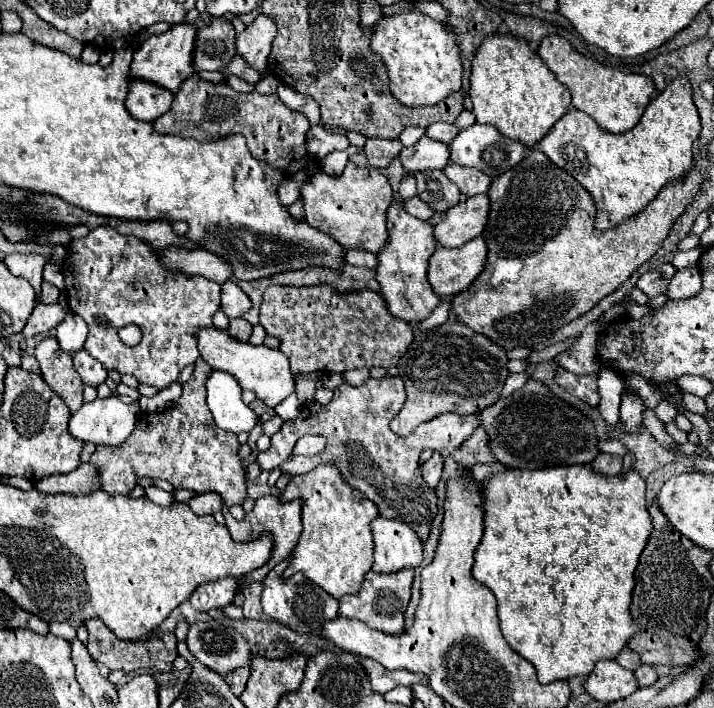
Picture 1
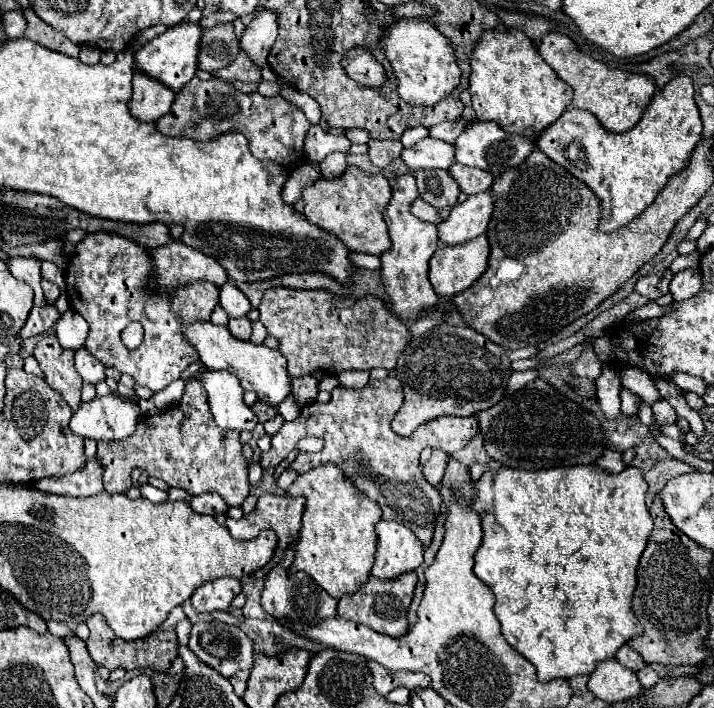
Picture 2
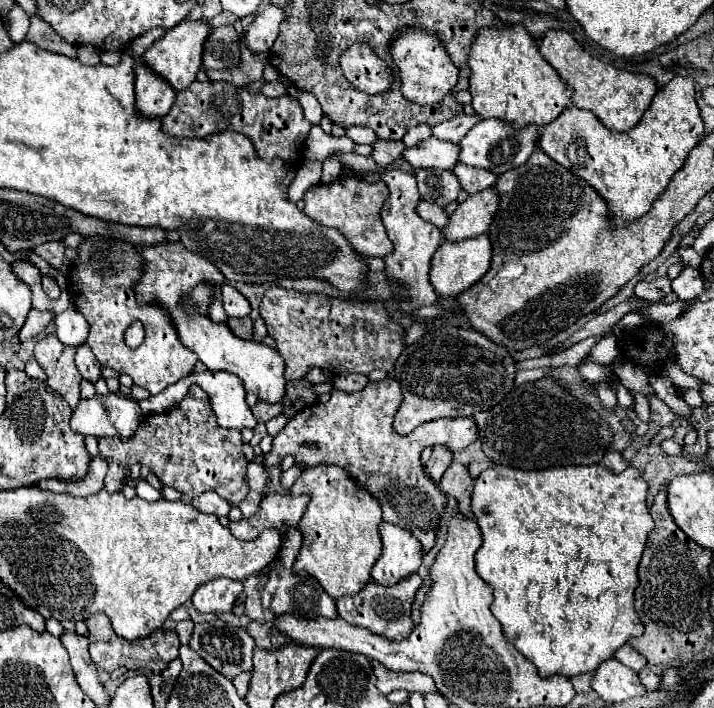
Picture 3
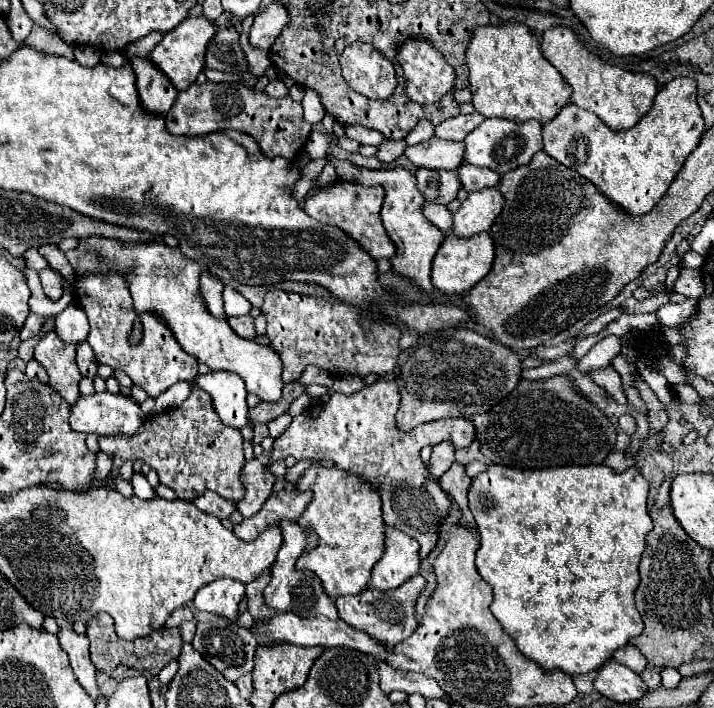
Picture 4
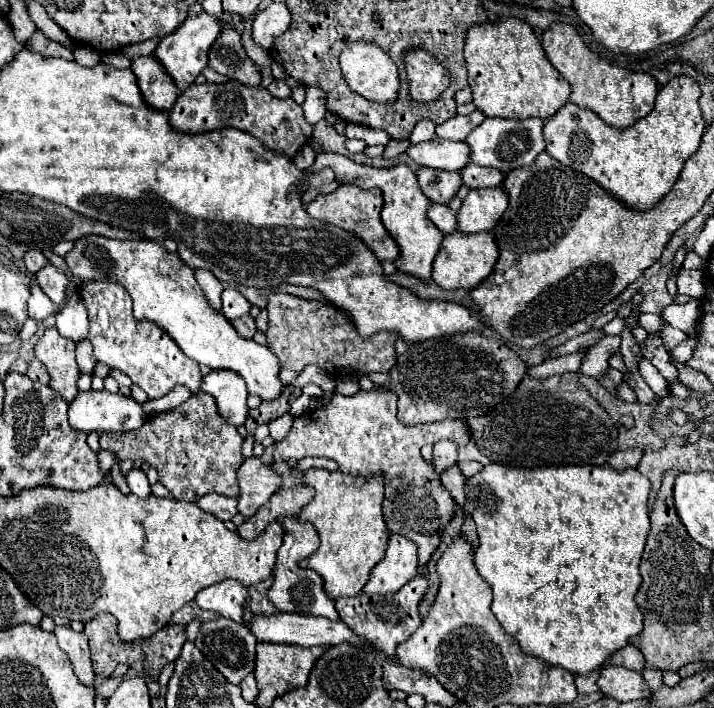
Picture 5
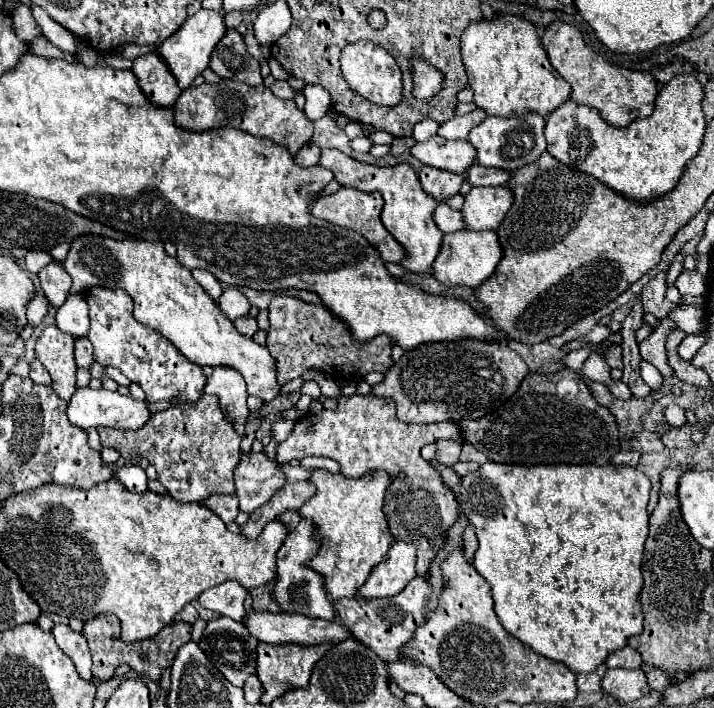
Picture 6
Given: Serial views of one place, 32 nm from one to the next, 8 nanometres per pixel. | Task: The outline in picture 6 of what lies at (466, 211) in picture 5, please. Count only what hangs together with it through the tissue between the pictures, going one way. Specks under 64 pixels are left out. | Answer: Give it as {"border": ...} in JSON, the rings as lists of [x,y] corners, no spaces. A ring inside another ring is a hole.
{"border":[[[476,186],[464,202],[464,222],[468,230],[496,230],[512,206],[512,188]]]}

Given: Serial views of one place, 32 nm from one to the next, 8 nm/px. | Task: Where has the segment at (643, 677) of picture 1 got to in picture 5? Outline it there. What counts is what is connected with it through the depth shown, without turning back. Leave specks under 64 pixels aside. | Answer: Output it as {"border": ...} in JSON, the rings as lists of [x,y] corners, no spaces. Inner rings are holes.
{"border":[[[646,668],[644,672],[644,678],[646,678],[646,684],[650,686],[650,690],[660,690],[664,686],[664,676],[660,670],[656,668]]]}

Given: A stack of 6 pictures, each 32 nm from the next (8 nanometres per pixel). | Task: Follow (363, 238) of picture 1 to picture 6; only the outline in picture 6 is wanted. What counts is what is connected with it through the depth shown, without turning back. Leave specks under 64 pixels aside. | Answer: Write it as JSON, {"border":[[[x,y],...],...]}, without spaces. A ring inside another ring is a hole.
{"border":[[[340,188],[336,194],[330,194],[330,196],[322,196],[314,206],[312,206],[312,216],[316,218],[322,218],[322,220],[328,220],[332,224],[338,224],[342,228],[350,228],[350,230],[356,230],[356,232],[362,232],[378,250],[380,250],[380,256],[386,260],[386,262],[394,262],[394,264],[400,264],[404,262],[404,258],[408,256],[404,252],[404,246],[398,244],[398,240],[388,234],[388,230],[382,226],[382,220],[380,220],[380,212],[382,212],[382,196],[380,192],[360,192],[356,188]]]}

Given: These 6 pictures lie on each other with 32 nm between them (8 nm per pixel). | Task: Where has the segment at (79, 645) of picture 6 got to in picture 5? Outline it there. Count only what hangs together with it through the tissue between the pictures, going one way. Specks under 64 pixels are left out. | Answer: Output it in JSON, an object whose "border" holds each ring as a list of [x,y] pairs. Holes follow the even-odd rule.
{"border":[[[56,626],[54,634],[58,640],[58,646],[68,654],[80,682],[92,686],[94,684],[94,670],[92,670],[92,660],[90,660],[88,638],[84,634],[74,632],[70,626]]]}

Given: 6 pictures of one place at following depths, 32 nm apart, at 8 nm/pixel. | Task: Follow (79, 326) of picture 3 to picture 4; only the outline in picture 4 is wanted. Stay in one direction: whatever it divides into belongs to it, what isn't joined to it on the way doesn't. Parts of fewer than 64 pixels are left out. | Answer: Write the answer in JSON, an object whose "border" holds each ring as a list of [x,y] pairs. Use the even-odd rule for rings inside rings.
{"border":[[[72,300],[68,308],[56,316],[56,332],[66,342],[84,342],[88,336],[88,328],[88,318],[84,316],[84,310],[76,304],[76,300]]]}

